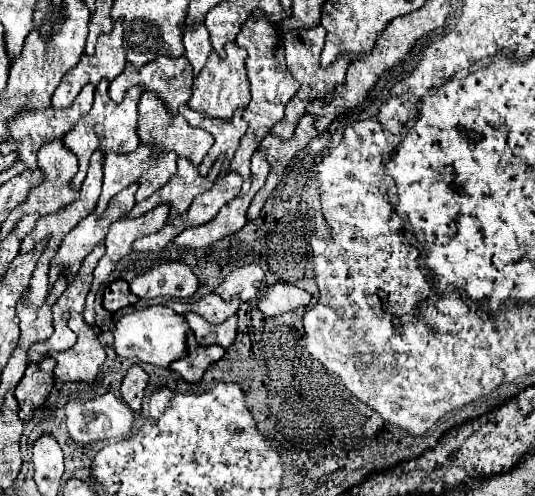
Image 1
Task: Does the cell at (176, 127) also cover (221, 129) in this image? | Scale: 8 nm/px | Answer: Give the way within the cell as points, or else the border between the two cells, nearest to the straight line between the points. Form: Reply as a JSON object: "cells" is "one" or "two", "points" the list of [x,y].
{"cells":"two","points":[[179,113],[181,117],[186,118],[190,126],[206,130],[206,132],[209,132],[214,137],[214,145],[204,156]]}

